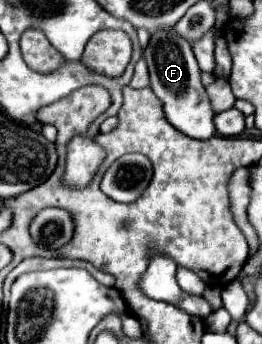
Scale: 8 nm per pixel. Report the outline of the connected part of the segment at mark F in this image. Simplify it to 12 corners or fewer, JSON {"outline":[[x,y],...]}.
{"outline":[[175,29],[143,51],[167,121],[193,139],[215,135],[201,71]]}

